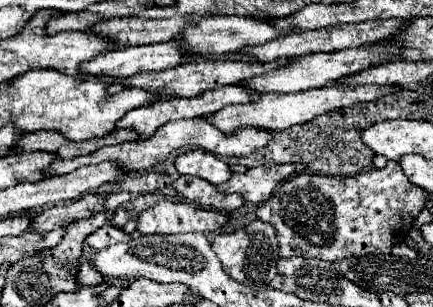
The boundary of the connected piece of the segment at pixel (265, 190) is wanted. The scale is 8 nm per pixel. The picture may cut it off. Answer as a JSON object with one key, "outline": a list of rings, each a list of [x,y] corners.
{"outline":[[[286,163],[286,165],[262,165],[252,167],[246,173],[232,173],[231,178],[216,188],[224,194],[240,193],[250,203],[264,203],[270,199],[278,183],[282,183],[292,173],[302,173],[304,165]]]}

